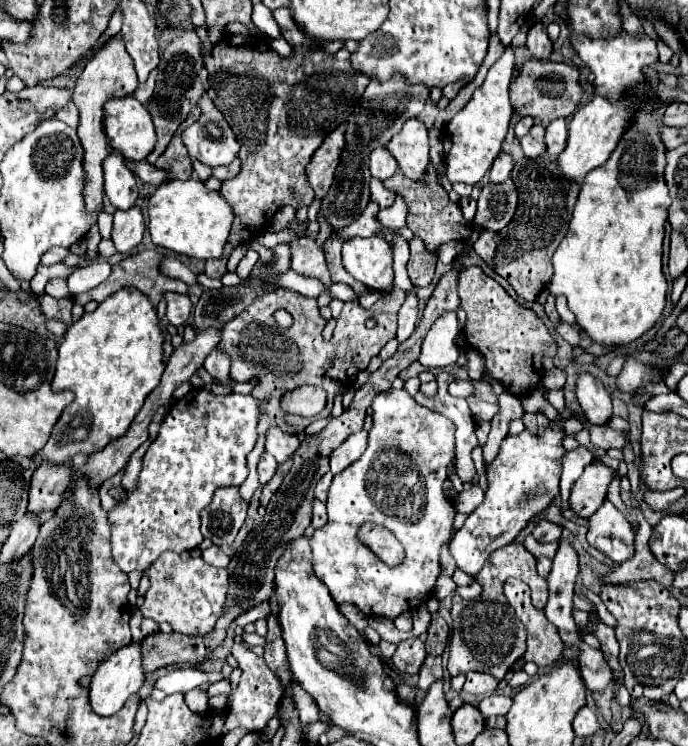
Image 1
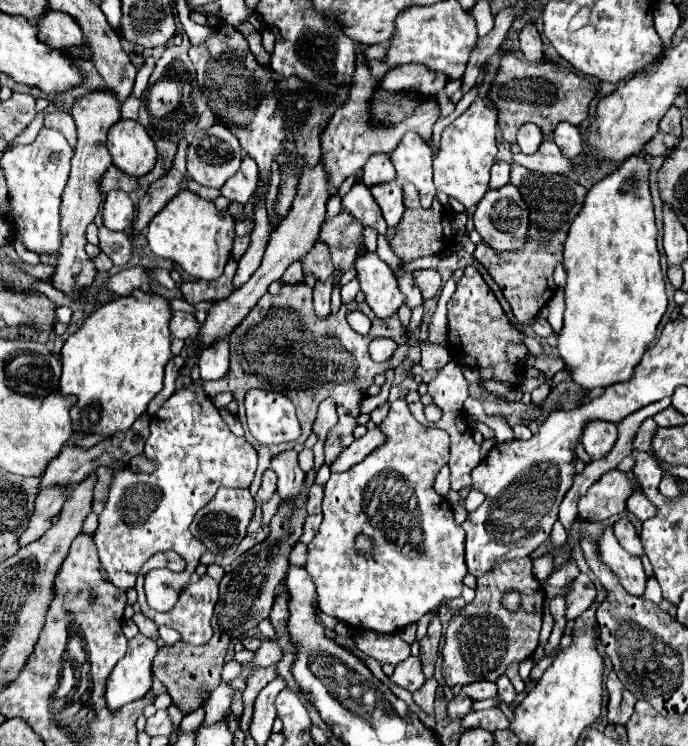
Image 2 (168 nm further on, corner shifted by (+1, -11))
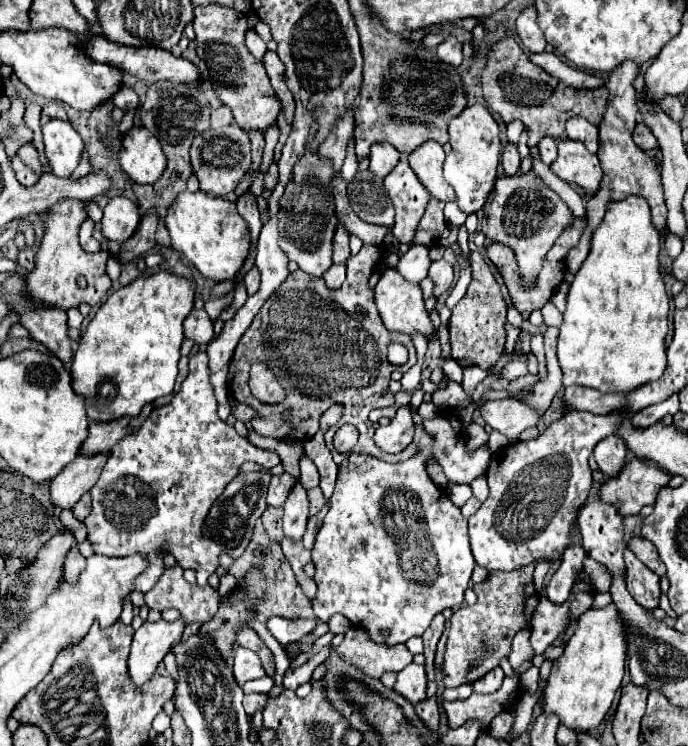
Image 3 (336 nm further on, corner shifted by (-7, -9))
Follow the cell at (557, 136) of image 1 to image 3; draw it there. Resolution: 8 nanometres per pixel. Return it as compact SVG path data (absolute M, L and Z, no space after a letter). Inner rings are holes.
M582 117L570 119L570 121L566 123L566 135L568 135L570 139L582 141L590 153L596 153L596 151L598 151L598 145L600 145L598 127L596 127L594 123L590 123L588 119L582 119Z

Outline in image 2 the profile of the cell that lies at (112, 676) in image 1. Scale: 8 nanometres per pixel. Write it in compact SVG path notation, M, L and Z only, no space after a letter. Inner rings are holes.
M136 635L128 641L126 657L116 663L106 683L106 703L110 711L118 711L126 703L142 699L150 691L150 667L156 651L156 643L144 635Z

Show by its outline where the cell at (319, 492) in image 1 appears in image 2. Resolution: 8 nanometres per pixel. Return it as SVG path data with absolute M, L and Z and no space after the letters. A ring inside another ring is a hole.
M314 485L308 493L308 513L322 513L322 499L324 499L324 487Z

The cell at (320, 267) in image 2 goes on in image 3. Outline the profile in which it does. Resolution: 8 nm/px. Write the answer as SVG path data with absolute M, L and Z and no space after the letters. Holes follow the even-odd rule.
M340 225L336 229L334 235L334 263L346 263L346 259L350 257L350 245L348 245L348 231L344 229L344 225Z

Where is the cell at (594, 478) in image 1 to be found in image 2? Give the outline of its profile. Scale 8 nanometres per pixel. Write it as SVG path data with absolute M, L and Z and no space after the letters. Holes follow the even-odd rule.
M608 471L580 499L578 517L584 521L606 521L626 509L630 493L632 485L622 471Z

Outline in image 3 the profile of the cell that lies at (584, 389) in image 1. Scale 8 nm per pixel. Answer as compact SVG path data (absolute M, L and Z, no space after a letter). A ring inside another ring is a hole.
M618 435L606 437L594 449L594 459L604 477L616 477L624 467L624 457L626 457L626 445Z

